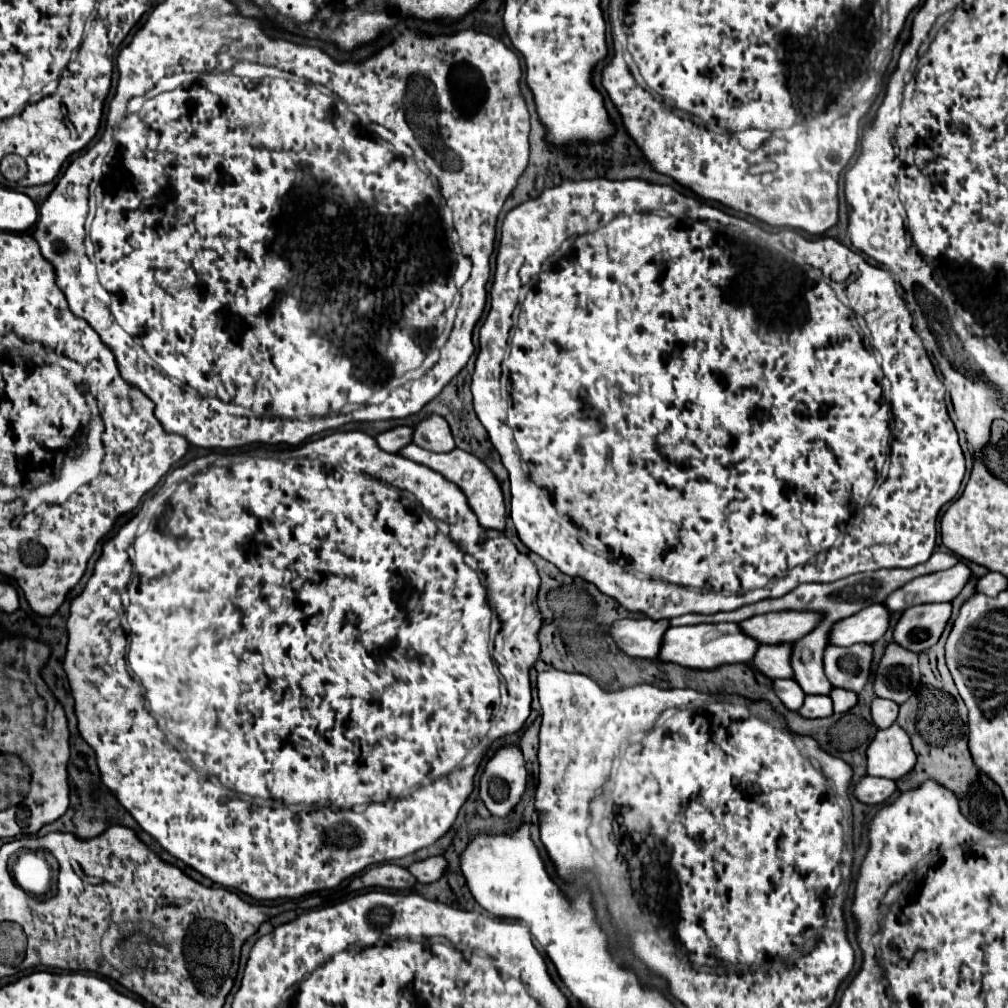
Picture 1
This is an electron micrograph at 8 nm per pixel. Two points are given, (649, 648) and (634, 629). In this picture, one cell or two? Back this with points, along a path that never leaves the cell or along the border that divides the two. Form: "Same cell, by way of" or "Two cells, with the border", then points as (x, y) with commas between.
Same cell, by way of (644, 638)

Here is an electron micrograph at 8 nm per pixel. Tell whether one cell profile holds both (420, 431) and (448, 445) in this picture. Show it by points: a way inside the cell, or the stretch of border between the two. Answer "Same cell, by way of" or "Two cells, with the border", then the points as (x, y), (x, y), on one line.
Same cell, by way of (443, 440)

